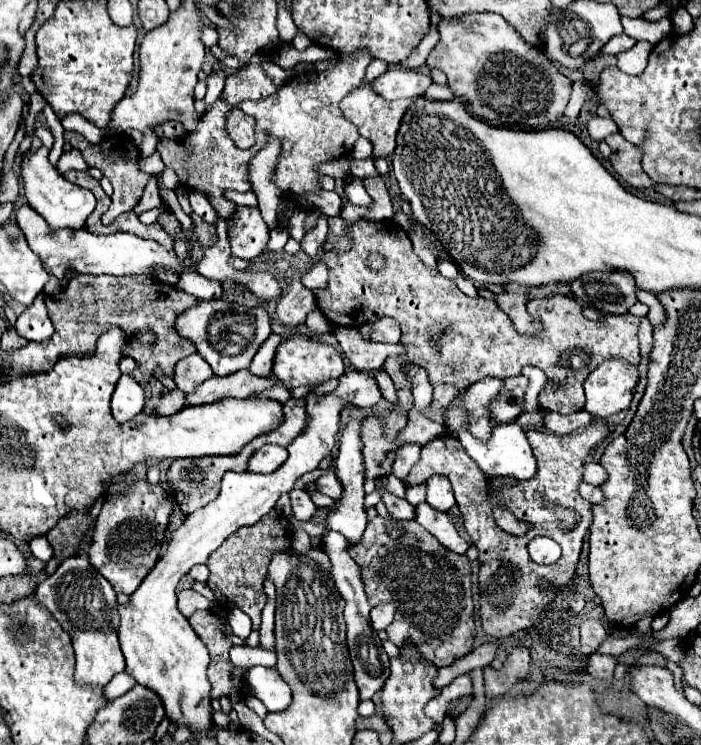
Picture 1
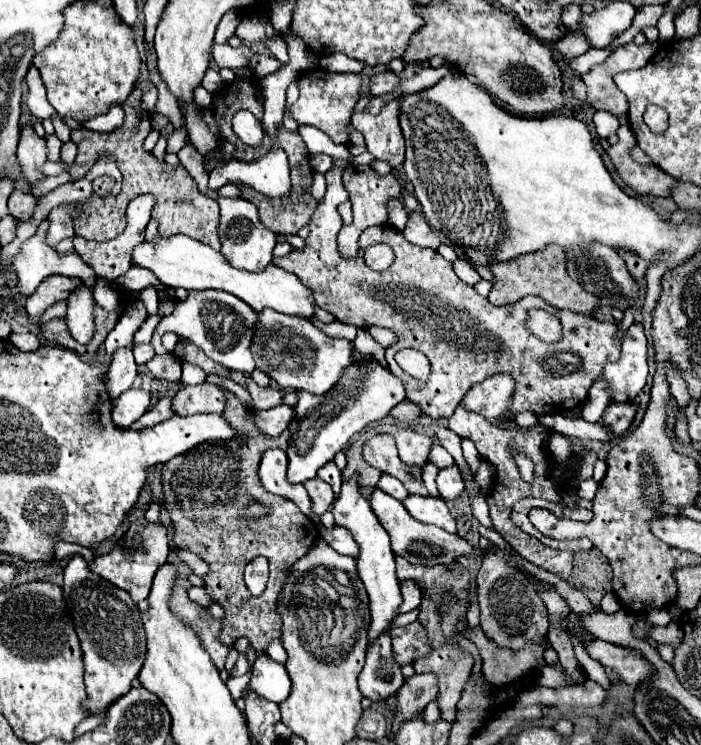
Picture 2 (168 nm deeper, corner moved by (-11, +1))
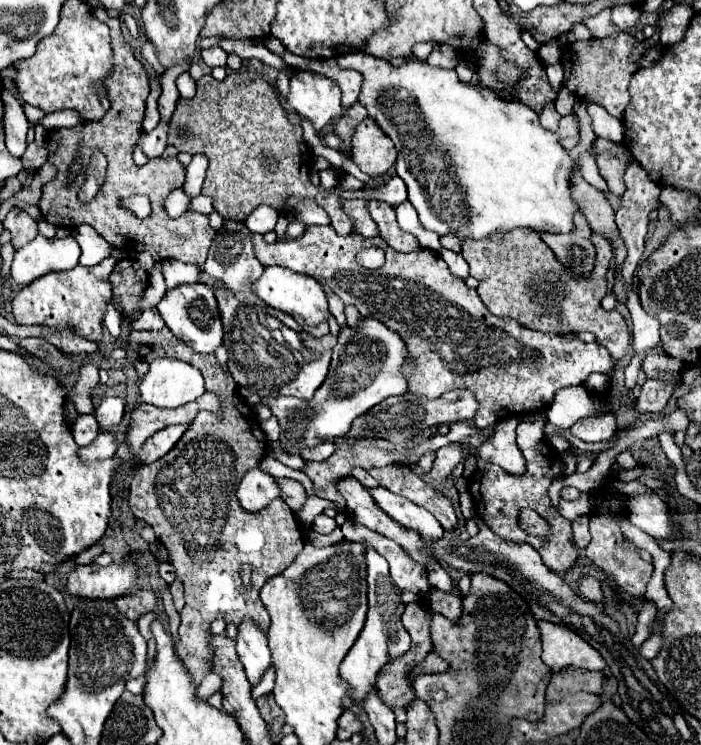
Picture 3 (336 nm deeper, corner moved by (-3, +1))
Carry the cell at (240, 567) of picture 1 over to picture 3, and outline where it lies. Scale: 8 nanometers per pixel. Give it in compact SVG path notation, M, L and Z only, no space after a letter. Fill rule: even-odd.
M168 328L160 332L132 332L128 342L144 362L166 354L192 364L202 372L206 390L214 392L220 400L222 414L200 412L186 436L178 440L178 446L160 460L136 468L130 484L130 508L134 516L152 524L156 538L170 550L176 576L184 584L186 606L180 612L180 644L176 652L190 674L202 682L212 670L214 648L210 624L214 618L236 626L244 618L250 618L266 632L270 618L258 592L270 576L284 572L294 562L296 554L304 548L304 534L284 500L274 500L260 512L244 512L240 508L236 488L246 470L262 460L268 440L254 418L254 410L240 398L236 382L218 366L214 354L194 352L172 336ZM246 562L254 564L252 588L244 588L240 580L240 566Z

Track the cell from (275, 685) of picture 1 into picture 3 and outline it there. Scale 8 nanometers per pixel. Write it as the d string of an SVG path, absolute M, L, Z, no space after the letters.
M244 620L244 624L238 626L236 652L246 670L248 682L256 686L270 666L270 650L266 634L252 624L252 620Z

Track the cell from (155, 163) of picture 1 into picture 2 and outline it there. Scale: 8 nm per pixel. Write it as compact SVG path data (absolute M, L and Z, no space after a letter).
M183 114L182 128L175 129L171 136L167 139L167 152L177 154L181 148L185 146L187 130L185 116Z

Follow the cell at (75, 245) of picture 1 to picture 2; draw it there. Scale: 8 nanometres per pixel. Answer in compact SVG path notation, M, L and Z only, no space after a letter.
M182 234L172 238L160 238L158 246L154 246L152 242L138 244L132 252L132 260L136 266L152 270L158 276L160 284L166 288L170 286L186 290L224 290L244 300L256 312L260 312L260 308L272 308L280 314L306 320L314 316L316 304L310 290L292 272L278 268L274 264L268 264L268 268L262 272L234 270L230 264L224 264L224 256L220 256L218 250L208 248L206 244L198 244Z

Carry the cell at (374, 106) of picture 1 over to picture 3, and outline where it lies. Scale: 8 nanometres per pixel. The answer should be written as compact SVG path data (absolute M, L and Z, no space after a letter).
M364 118L352 136L352 160L370 176L388 172L396 162L396 148L372 118Z

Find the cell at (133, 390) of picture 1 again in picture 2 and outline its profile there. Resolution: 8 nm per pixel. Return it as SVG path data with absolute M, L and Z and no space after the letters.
M130 388L116 400L112 400L112 422L118 428L128 428L148 410L148 404L150 404L150 394L146 390Z

